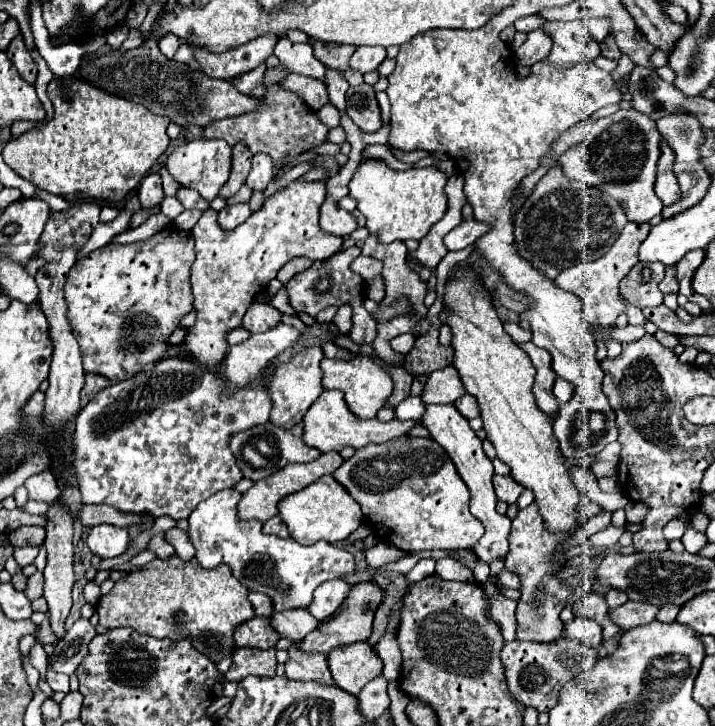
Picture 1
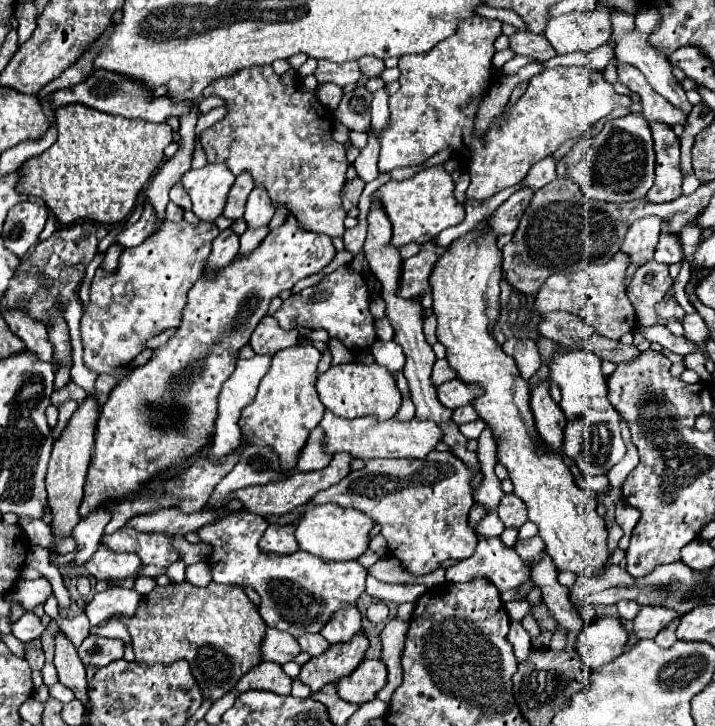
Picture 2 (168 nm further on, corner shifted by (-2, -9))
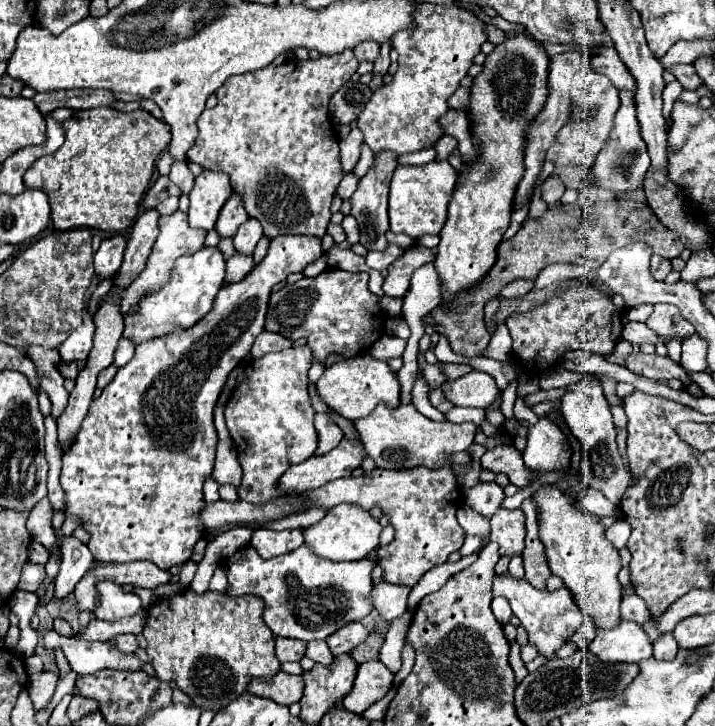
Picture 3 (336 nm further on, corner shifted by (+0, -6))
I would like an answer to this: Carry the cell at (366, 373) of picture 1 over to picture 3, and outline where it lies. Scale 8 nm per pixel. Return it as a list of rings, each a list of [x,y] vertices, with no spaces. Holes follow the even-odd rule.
[[[358,354],[350,360],[336,362],[334,366],[324,370],[316,386],[318,394],[328,404],[328,408],[336,410],[348,420],[368,416],[380,402],[384,402],[388,408],[396,408],[400,404],[400,384],[396,372],[392,372],[386,362],[376,360],[370,354]]]

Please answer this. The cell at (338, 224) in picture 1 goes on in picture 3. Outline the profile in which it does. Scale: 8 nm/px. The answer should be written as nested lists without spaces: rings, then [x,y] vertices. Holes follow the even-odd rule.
[[[352,50],[344,52],[344,54],[338,54],[338,56],[320,56],[318,60],[306,60],[306,62],[300,62],[300,60],[288,60],[280,66],[274,66],[274,64],[268,64],[264,70],[258,70],[258,72],[248,72],[248,74],[240,74],[240,76],[232,76],[228,78],[228,82],[224,82],[218,90],[216,90],[216,96],[218,96],[218,104],[214,108],[206,108],[200,116],[198,116],[198,138],[196,138],[196,144],[188,150],[188,160],[190,162],[196,162],[208,170],[222,170],[222,172],[228,172],[230,176],[230,184],[232,188],[242,196],[244,200],[244,206],[246,206],[246,212],[252,216],[252,218],[258,218],[262,228],[264,228],[264,234],[268,238],[276,238],[280,234],[314,234],[314,236],[324,236],[326,234],[326,228],[330,224],[330,206],[332,206],[332,196],[340,184],[340,180],[344,178],[344,172],[342,172],[342,162],[340,162],[340,148],[338,148],[338,138],[336,138],[336,132],[334,132],[334,124],[332,124],[332,118],[330,118],[330,112],[328,112],[328,102],[330,102],[330,96],[340,90],[340,86],[344,82],[350,80],[350,76],[358,70],[358,62],[356,62],[356,56]]]

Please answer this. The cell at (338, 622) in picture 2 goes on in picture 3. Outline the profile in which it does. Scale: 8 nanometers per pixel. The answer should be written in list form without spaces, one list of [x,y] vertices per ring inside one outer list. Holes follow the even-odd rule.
[[[350,622],[350,624],[342,626],[340,630],[336,630],[332,636],[328,636],[326,642],[328,642],[332,654],[338,656],[344,652],[352,652],[360,642],[364,642],[366,636],[368,636],[368,630],[360,622]]]

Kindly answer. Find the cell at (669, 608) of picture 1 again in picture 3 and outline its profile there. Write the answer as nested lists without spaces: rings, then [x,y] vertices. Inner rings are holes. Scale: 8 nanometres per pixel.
[[[664,632],[658,640],[652,642],[652,648],[654,648],[654,658],[656,660],[672,660],[676,656],[678,642],[674,640],[674,636],[670,632]]]

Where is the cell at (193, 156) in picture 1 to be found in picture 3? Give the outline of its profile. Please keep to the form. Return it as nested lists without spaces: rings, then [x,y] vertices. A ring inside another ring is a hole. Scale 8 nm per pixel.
[[[204,170],[200,176],[196,176],[194,188],[188,194],[190,226],[212,230],[218,220],[220,208],[228,200],[230,192],[232,192],[232,188],[230,188],[226,172]]]

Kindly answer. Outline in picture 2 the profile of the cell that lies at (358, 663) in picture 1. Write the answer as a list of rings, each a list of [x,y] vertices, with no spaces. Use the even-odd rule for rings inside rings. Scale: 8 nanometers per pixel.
[[[364,659],[356,671],[342,679],[338,687],[338,695],[354,705],[362,705],[366,701],[372,701],[376,693],[386,685],[386,665],[378,659]]]

